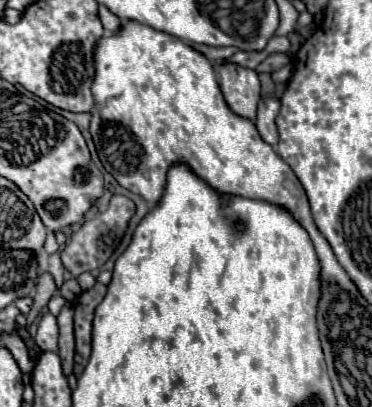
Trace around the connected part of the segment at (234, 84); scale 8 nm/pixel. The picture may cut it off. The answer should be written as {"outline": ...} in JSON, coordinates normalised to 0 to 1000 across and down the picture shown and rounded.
{"outline":[[[608,157],[591,167],[591,216],[613,265],[667,295],[688,295],[688,265],[699,251],[694,182],[667,167]]]}

